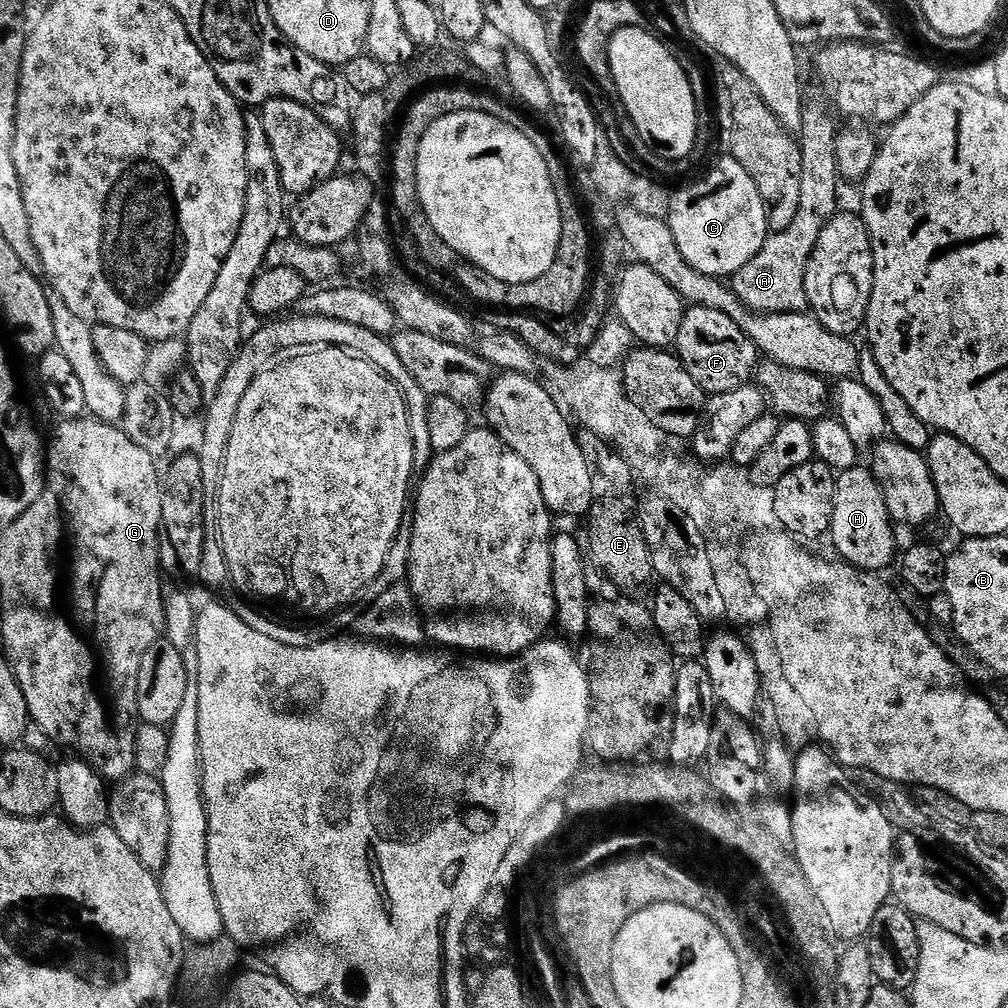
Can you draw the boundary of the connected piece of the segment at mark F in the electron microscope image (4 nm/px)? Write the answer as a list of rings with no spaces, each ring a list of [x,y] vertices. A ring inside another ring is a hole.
[[[689,307],[682,318],[682,326],[678,330],[674,348],[690,378],[694,378],[701,390],[712,398],[725,396],[727,392],[740,392],[743,384],[753,379],[754,369],[758,363],[758,349],[752,343],[752,339],[729,316],[722,314],[722,310]]]

